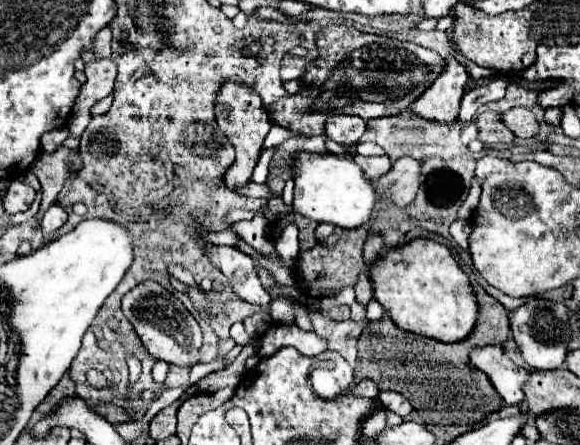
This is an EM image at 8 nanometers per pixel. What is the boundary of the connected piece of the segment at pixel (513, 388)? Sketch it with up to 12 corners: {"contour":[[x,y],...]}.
{"contour":[[497,346],[473,350],[505,404],[523,402],[531,370]]}

